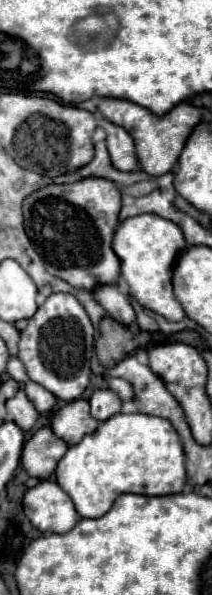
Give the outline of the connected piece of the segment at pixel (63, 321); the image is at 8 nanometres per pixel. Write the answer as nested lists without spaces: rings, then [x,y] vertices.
[[[52,294],[20,332],[18,358],[32,382],[50,390],[58,400],[72,402],[82,396],[90,382],[90,358],[94,352],[94,326],[72,294]]]

